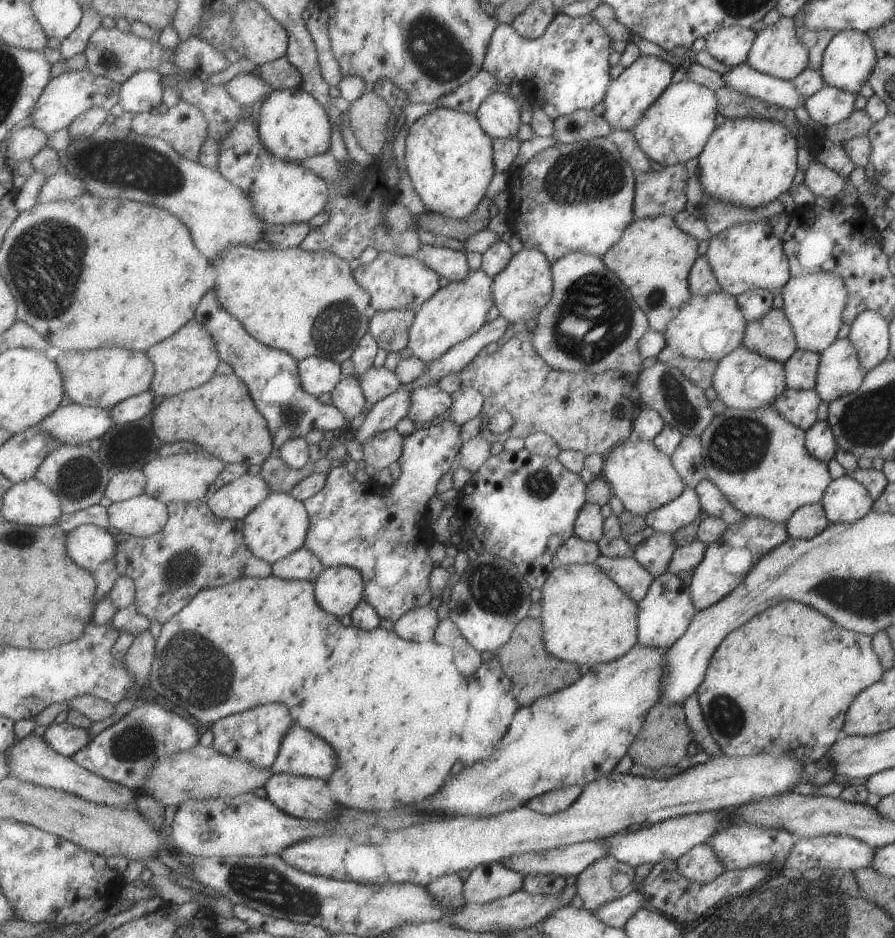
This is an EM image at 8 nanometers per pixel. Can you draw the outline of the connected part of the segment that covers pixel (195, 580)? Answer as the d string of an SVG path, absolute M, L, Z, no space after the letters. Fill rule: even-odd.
M207 498L203 500L197 500L193 502L171 502L168 505L168 510L170 511L170 518L167 526L161 530L158 534L151 537L135 537L129 536L129 534L119 533L117 538L119 538L118 543L118 570L120 576L131 576L135 580L136 585L136 602L134 606L137 606L137 610L147 616L151 621L156 620L162 626L169 620L169 618L174 617L175 614L184 610L191 602L205 589L215 589L225 584L230 584L239 578L244 577L258 577L267 578L274 575L274 565L267 562L267 560L262 560L250 550L249 546L246 544L246 539L244 538L245 524L243 519L223 519L213 514L209 510L209 504L207 504Z

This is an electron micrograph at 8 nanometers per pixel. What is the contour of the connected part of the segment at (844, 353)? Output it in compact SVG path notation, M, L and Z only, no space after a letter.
M847 338L835 340L820 353L814 392L826 403L859 388L865 372Z

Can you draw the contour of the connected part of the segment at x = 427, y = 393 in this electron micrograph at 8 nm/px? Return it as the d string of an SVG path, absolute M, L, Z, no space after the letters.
M437 384L417 388L411 396L413 398L411 398L411 410L408 412L408 418L419 424L427 421L436 423L445 419L453 406L453 396Z

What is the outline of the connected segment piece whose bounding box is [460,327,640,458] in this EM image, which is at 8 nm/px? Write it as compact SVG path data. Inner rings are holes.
M518 329L517 333L493 354L483 350L473 362L460 374L463 378L463 387L477 388L485 396L483 424L481 436L491 445L496 442L504 443L508 437L518 437L526 440L531 434L545 432L553 438L561 451L575 450L587 457L599 454L605 458L616 445L633 437L634 420L639 416L640 406L633 404L629 394L633 385L621 371L609 370L603 373L592 374L589 372L575 373L561 371L551 367L541 354L535 349L534 331ZM507 410L515 416L515 424L507 434L494 434L489 428L491 418Z

